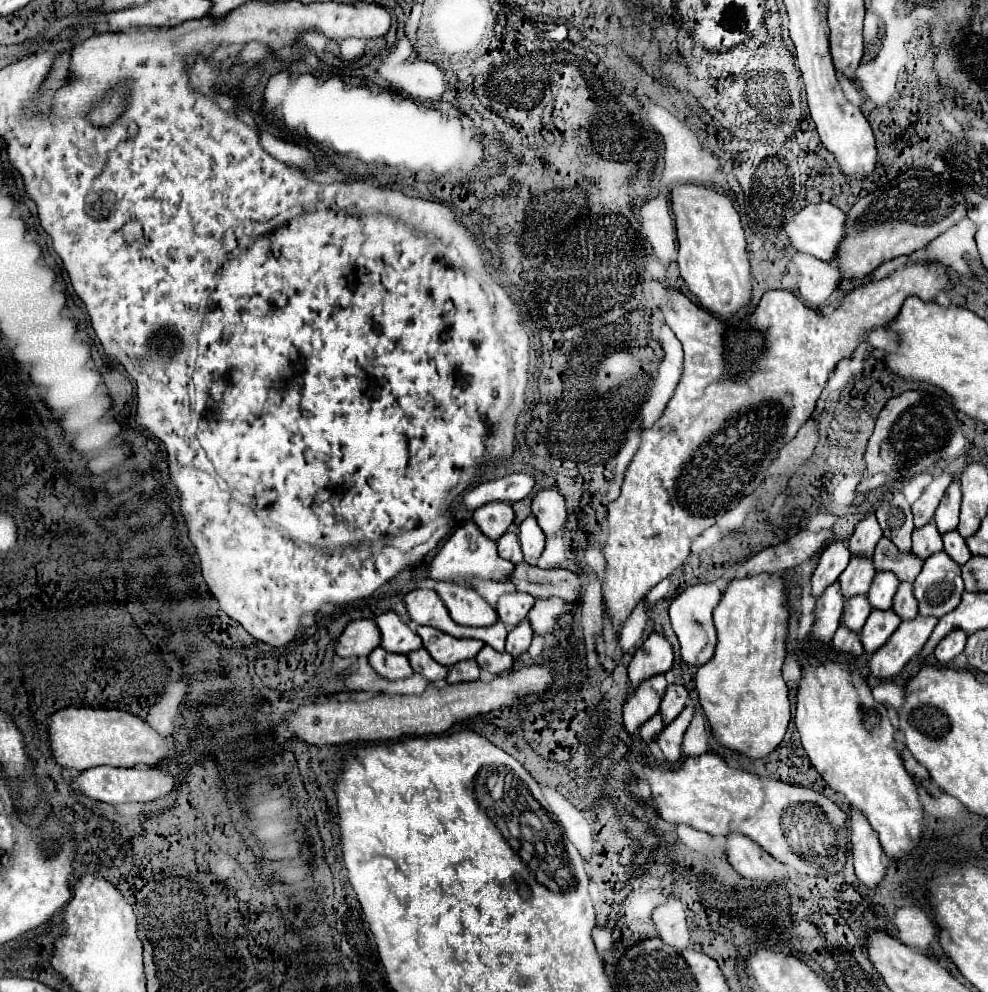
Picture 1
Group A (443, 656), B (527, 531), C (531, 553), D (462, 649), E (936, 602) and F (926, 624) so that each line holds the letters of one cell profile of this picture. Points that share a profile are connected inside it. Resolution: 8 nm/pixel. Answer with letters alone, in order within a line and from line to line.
A D
B C
E
F

